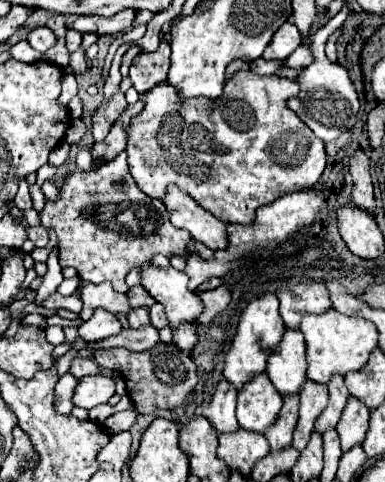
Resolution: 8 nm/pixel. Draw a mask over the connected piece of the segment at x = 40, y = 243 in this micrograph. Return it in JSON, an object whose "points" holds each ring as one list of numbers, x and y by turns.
{"points":[[30,226,26,229,28,238,32,240,36,247,45,247,49,242,47,230,43,226]]}

